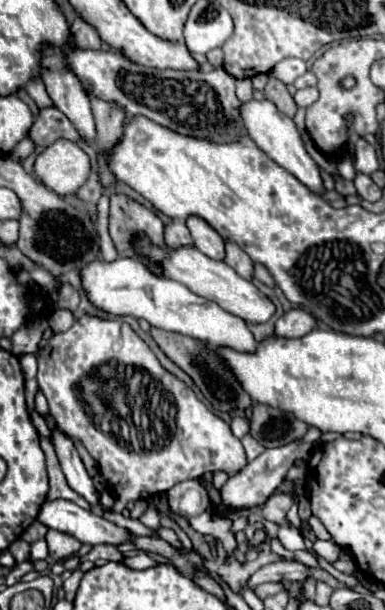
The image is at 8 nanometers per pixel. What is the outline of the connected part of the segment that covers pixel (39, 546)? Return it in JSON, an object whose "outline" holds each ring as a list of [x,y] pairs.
{"outline":[[[40,539],[31,544],[32,560],[44,560],[48,556],[48,547],[45,539]]]}

